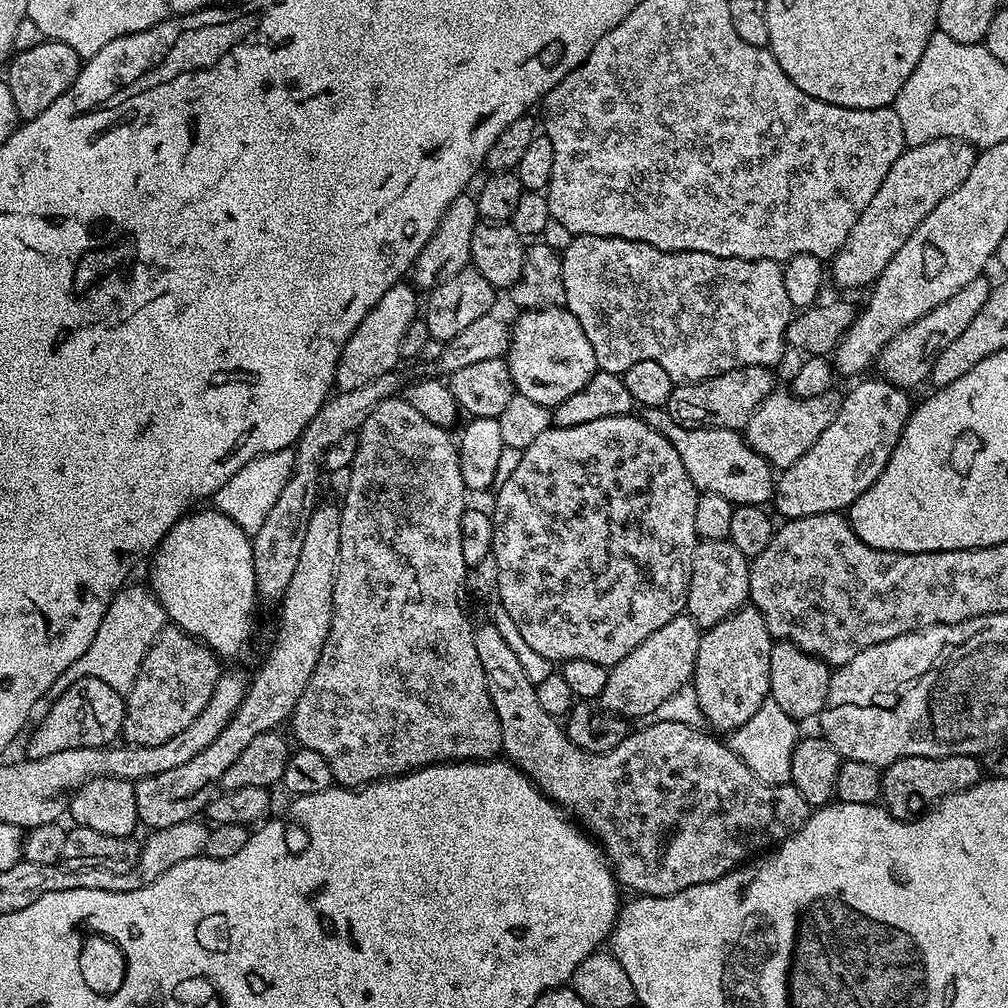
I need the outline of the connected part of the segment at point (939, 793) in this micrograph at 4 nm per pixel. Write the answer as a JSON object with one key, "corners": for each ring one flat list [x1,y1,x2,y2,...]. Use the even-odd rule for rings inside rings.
{"corners":[[975,756,942,758,902,758,883,769,880,800,895,820,914,820,950,794,966,790,982,779,982,764]]}

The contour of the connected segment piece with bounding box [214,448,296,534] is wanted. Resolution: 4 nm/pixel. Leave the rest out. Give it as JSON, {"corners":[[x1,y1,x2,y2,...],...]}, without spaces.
{"corners":[[292,448,274,450,246,462,246,466,242,466,242,470,238,470,238,474,230,478,230,482,217,490,214,497,216,511,226,514,226,518,233,520,244,532,254,534,262,530,262,522,266,522,274,502,278,502,278,497,282,495,286,482,290,482,295,468,296,454]]}

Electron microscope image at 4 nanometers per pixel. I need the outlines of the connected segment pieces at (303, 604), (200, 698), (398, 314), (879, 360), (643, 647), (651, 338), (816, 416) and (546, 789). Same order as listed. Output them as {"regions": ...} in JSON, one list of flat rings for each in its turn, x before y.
{"regions":[[[317,503,315,510,310,514,310,522,306,526,306,539,302,542,302,554,298,558,298,570,290,577,290,586,284,591,279,601,280,629,276,632,276,641,264,660,264,665,257,670,256,676,251,677,248,693,244,695,242,706,238,708,238,714,230,718,230,726,202,750,202,754,196,755,191,762,177,766,174,770,165,770,163,774,154,774,150,778,142,778,135,781,134,802,138,802,138,821,145,824,145,829,155,830,162,826,174,826,174,822,186,822,197,815,196,812,205,807,210,799,210,793,219,785,222,774,230,770,230,766,258,738,258,734,266,734,281,727,280,723,291,717,292,711,298,706,298,698,306,690,310,682,310,674,314,674,314,666,318,666,318,658,322,654,322,646,326,646,330,634,330,622,332,621,332,591,334,590,334,578,336,577,336,559,340,549,340,509,334,503]],[[165,626,156,641,149,646,141,668,138,670,137,680,133,688,126,694,124,706,123,739,138,746,158,746,166,742,166,738,174,738,181,730,186,730,190,722,202,714,208,705,208,695,214,690,222,671,221,661,217,659,211,648,200,643,195,636,188,635,181,628]],[[401,282,390,286,390,290,386,290,386,294,382,294,382,298,378,298,378,302,372,307,370,314,366,314,366,318,362,318,358,330,354,330,354,334,346,342,346,346,338,358,335,387,339,391,358,390,358,386,366,386,370,382,374,382,374,378,378,378,378,374,391,372,401,363,402,334,406,334,406,326,410,326,410,322,418,319,416,295,418,295,417,289,411,283]],[[987,275,974,278,974,282,970,282,970,286,962,286,962,290,958,290,958,294,954,294,954,298,946,298,946,302,942,302,942,306,934,306,934,310,930,310,930,314,922,314,922,318,918,318,918,322,906,326,906,330,899,332,880,351,880,355,876,357,875,371,880,371,877,373,883,379,889,380,891,384,896,384,905,390,912,390,915,384,920,384,923,380,927,381,931,377,932,367,938,354,942,354,942,350,950,348,954,338,959,338,962,330,966,330,966,326,970,326,972,319,980,315,982,306,986,306,986,298,990,298,993,289,993,285,988,284,988,279]],[[687,614,675,616,666,622,666,626,662,626,662,630,654,630,654,634,650,634,646,642,634,646,622,662,608,668,606,690,602,690,598,697,599,707,625,718,639,718,658,710,670,694,691,681,694,662,698,658,700,633,701,629]],[[580,235,572,239,570,246,561,253,562,276,564,280,564,306,574,314,579,325,586,333,590,346,594,349,597,369,604,373,623,375,634,362,658,362,670,374,673,385,693,384,706,378,714,378,718,374,726,374,735,368,745,368,762,364,776,366,780,355,786,352,784,332,788,329,794,315,790,298,786,298,786,282,783,267,774,260,743,260,742,258,722,258,714,254,701,252,663,252,646,242,634,242,633,239,610,238,600,235]],[[773,390,761,402,746,429,749,446,762,454,762,458,766,458,776,470,789,468,794,462,798,462,798,458,802,458,802,454,806,454,806,450,810,450,810,446,814,446,814,442,818,442,822,431,837,417,843,400,843,395,836,390,805,400,793,396,791,391,780,391]],[[491,622,475,625,474,650,478,650,478,658,482,662,482,670,486,674,490,702,494,706,494,714,498,714,498,726,502,730,502,752,508,763,528,775,543,795,560,805,565,813,604,849,604,856,609,862,612,875,625,889,627,889,626,887,633,888,633,893,641,896,669,896,678,894,690,886,714,882,727,872,741,867,757,854,781,844,786,838,795,834,808,820,810,805,806,802,806,798,802,798,802,794,798,794,798,790,791,782,786,784,762,782,753,774,750,766,746,766,746,762,742,762,742,758,738,758,738,754,732,752,723,739,717,738,711,731,686,726,686,722,654,722,654,726,637,727,635,730,629,731,628,736,622,738,622,742,618,742,618,746,614,746,614,750,602,754,594,754,574,746,574,742,570,742,567,731,562,727,561,721,555,716,546,714,546,710,542,710,542,706,538,702,536,685,530,682,530,678,526,678,526,670,522,670,522,662,518,662,518,654,514,654,514,650,510,650,506,638,502,638,502,634,498,634,498,630]]]}

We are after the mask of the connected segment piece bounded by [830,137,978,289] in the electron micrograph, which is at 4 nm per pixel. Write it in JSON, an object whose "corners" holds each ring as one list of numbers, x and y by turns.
{"corners":[[950,137,938,138,936,141,926,142,925,145,905,147,904,153,897,158,894,166,890,166,890,174,882,178,882,186,878,186,878,194,870,198,866,210,862,210,858,222,854,224,854,230,850,232,844,245,832,257,831,279,833,276,844,288,865,287,864,289,867,289,875,284,882,270,886,270,890,258,894,258,894,254,902,250,906,238,910,238,910,234,918,230,922,218,926,218,926,214,930,214,930,210,934,210,934,206,938,206,938,202,946,198,946,194,955,190,966,178,966,174,970,174,970,166,974,166,977,155,977,149,971,144,964,140,951,140]]}

